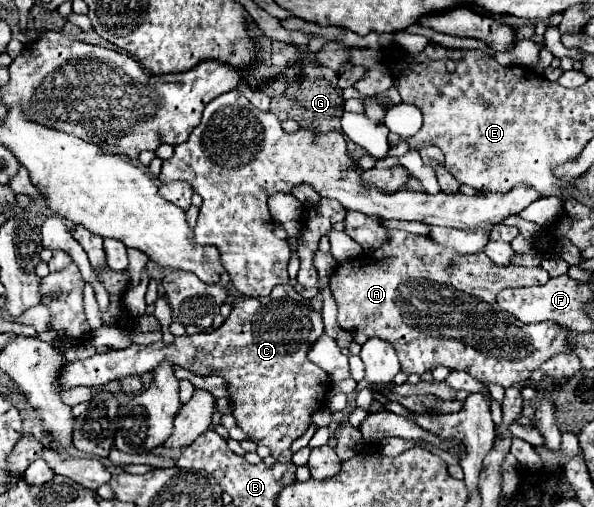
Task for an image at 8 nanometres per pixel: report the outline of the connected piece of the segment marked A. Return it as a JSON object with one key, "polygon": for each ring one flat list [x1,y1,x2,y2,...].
{"polygon":[[388,229,388,241,380,249,340,263,334,269,330,277,330,291,338,305,340,327,388,341,398,353,402,373,422,375,424,371,432,371,443,365,448,369,466,371,486,385,498,383,502,387,512,387,518,381,528,381,532,371,552,355,568,351,566,335,560,327,556,327,556,323,520,323,514,315,506,315,506,311,498,307,498,291,520,285,522,273,526,273,524,267,496,267,484,253,458,255,428,237]]}

